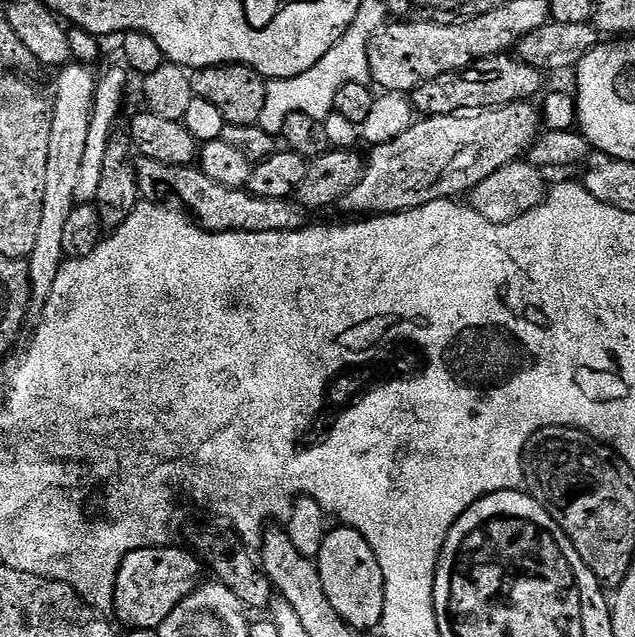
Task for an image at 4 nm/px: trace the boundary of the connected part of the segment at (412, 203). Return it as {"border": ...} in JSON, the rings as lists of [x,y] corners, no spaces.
{"border":[[[529,101],[524,103],[508,103],[502,107],[484,107],[478,111],[462,111],[455,115],[431,115],[418,118],[416,122],[414,122],[413,127],[407,129],[407,133],[399,133],[399,137],[395,137],[395,141],[376,144],[376,146],[370,150],[373,152],[367,155],[365,159],[365,171],[361,174],[360,181],[345,195],[343,207],[346,207],[349,211],[354,211],[354,213],[357,214],[354,216],[357,217],[376,217],[378,215],[396,215],[398,211],[410,211],[416,207],[427,205],[431,201],[464,196],[466,193],[472,191],[475,185],[479,185],[479,181],[487,181],[487,177],[491,177],[491,173],[503,169],[503,165],[518,162],[518,160],[528,152],[529,148],[532,147],[538,135],[540,135],[543,130],[542,112],[538,110],[536,106],[533,108],[533,105],[534,104]]]}

